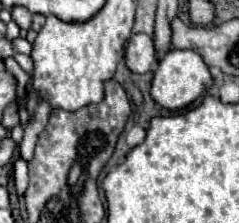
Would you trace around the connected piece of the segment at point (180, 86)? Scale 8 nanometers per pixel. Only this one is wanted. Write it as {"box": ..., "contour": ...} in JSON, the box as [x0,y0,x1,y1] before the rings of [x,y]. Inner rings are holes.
{"box":[150,50,212,110],"contour":[[[170,50],[158,60],[158,66],[156,66],[154,78],[152,78],[150,94],[162,108],[182,110],[188,104],[192,104],[196,98],[200,98],[210,86],[212,86],[212,76],[208,72],[208,66],[204,64],[204,60],[196,52],[192,52],[192,50]]]}

